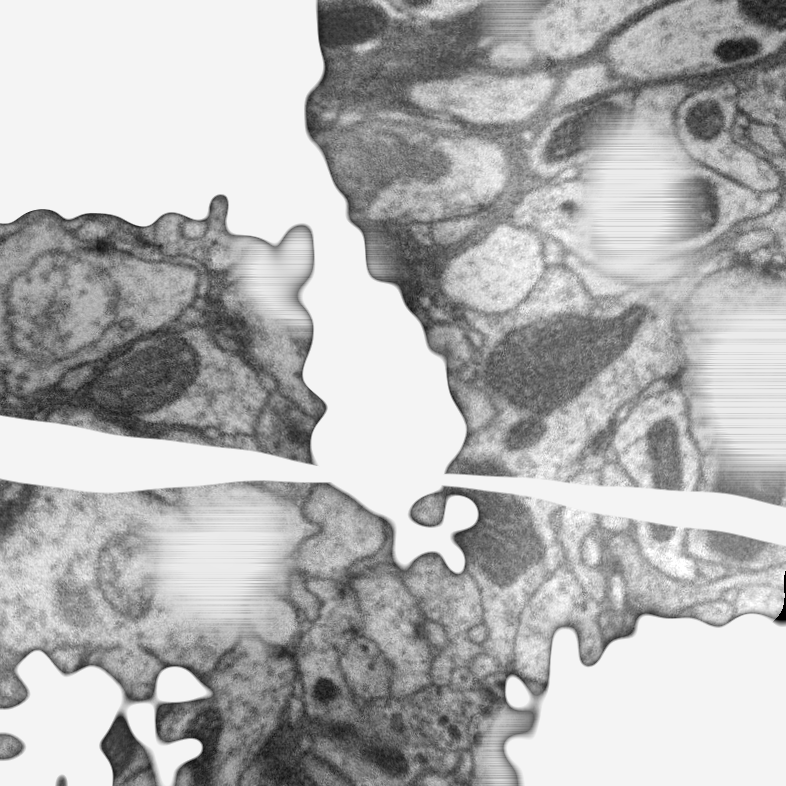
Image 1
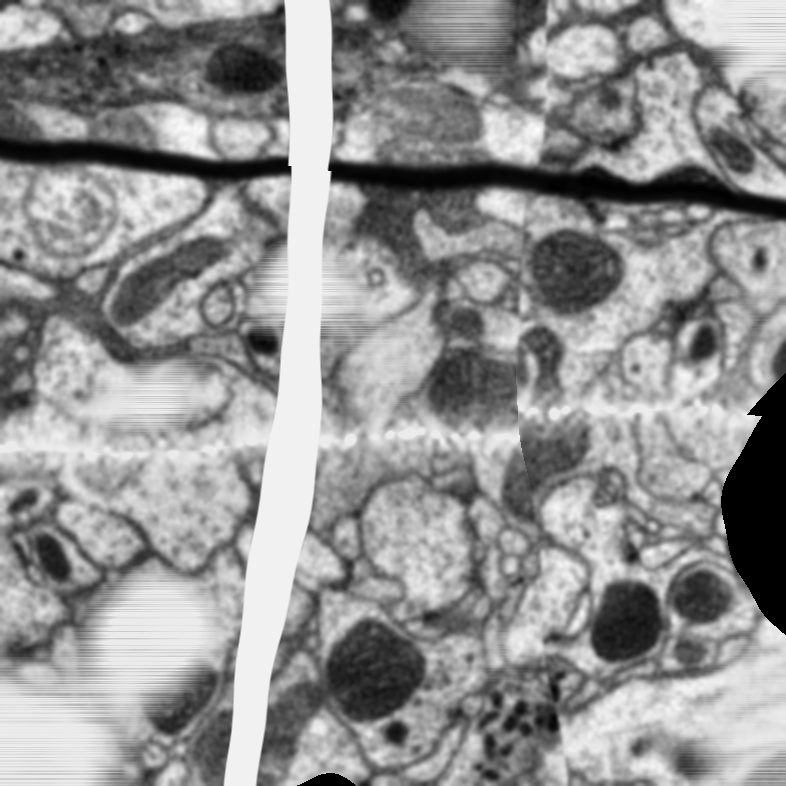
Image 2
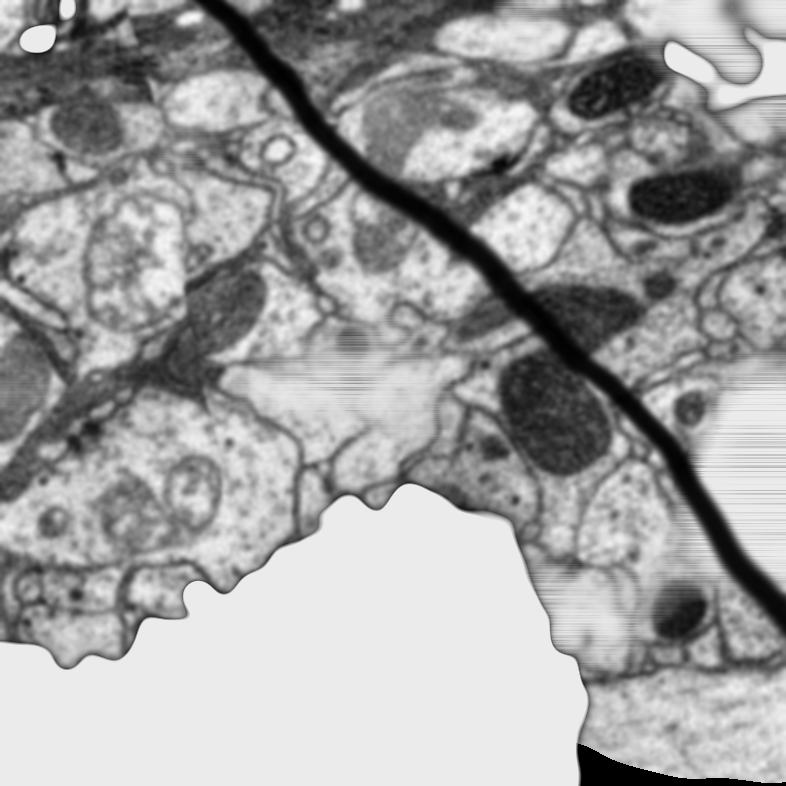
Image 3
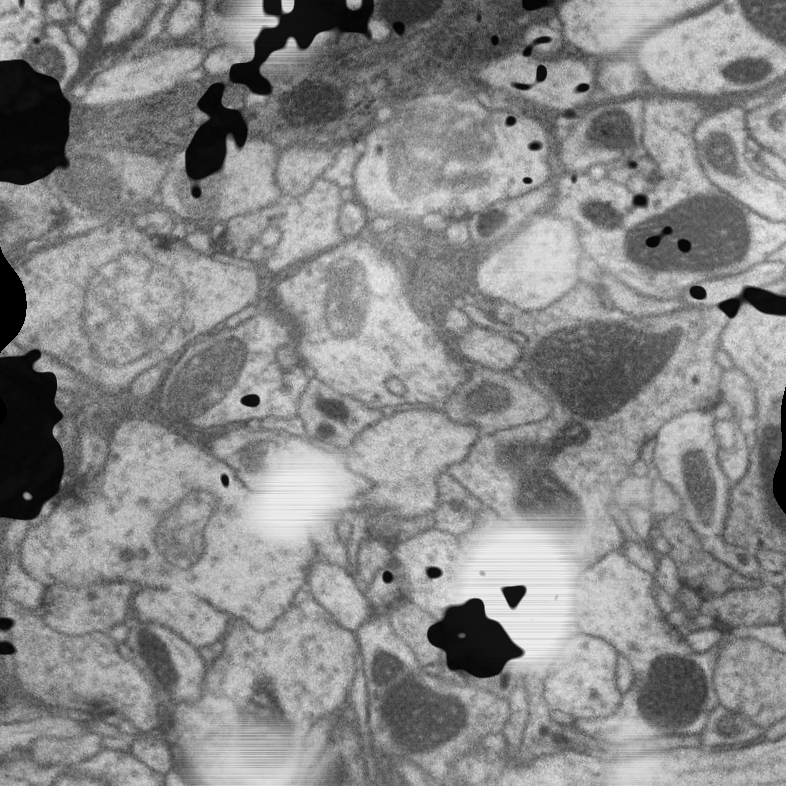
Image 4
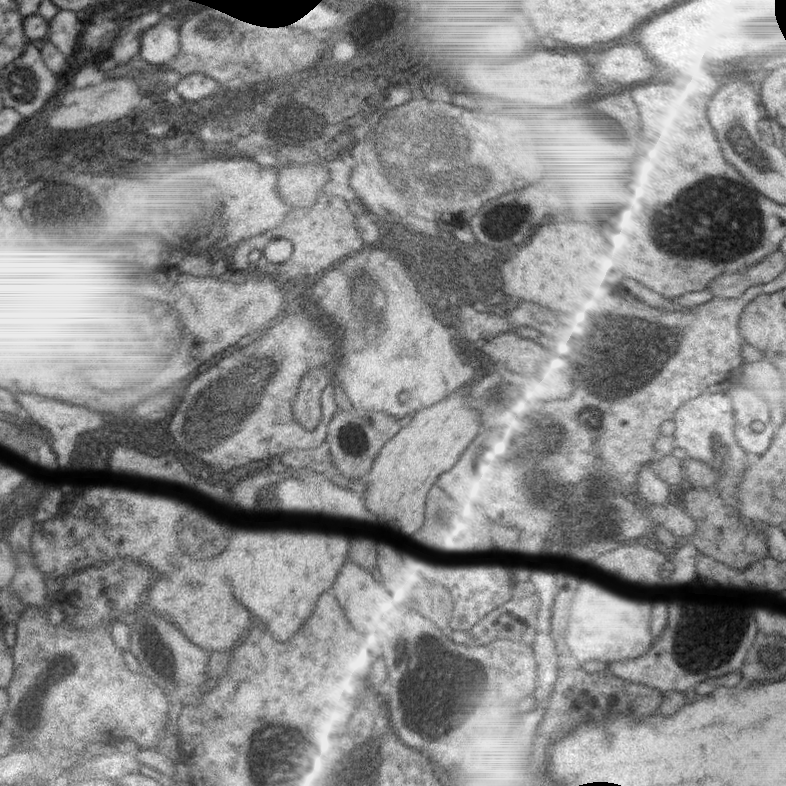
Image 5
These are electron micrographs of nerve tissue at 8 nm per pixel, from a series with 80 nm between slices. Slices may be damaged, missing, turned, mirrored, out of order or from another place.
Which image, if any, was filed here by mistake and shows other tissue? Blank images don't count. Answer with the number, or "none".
none

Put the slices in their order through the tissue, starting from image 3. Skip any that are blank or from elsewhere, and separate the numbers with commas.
3, 1, 4, 5, 2

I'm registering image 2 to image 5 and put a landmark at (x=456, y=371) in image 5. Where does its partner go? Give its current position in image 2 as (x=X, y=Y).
(x=409, y=290)

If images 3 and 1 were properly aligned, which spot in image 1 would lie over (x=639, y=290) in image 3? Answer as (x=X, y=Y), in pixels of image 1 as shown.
(x=607, y=320)

